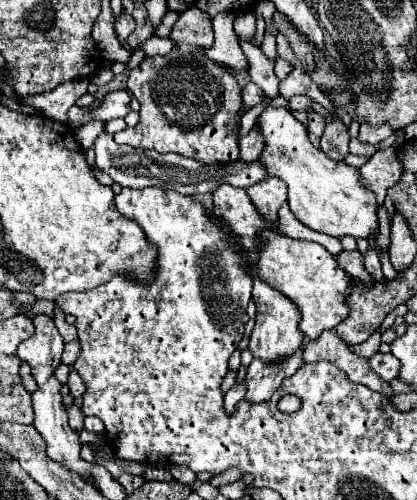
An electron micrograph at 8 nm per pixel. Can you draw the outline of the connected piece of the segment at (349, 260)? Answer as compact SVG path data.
M341 251L341 255L337 257L337 261L339 261L339 265L341 265L351 277L357 277L357 279L361 279L361 281L365 281L365 283L373 281L373 277L371 277L371 275L365 271L365 267L363 267L363 255L361 255L359 251L353 251L353 253Z

